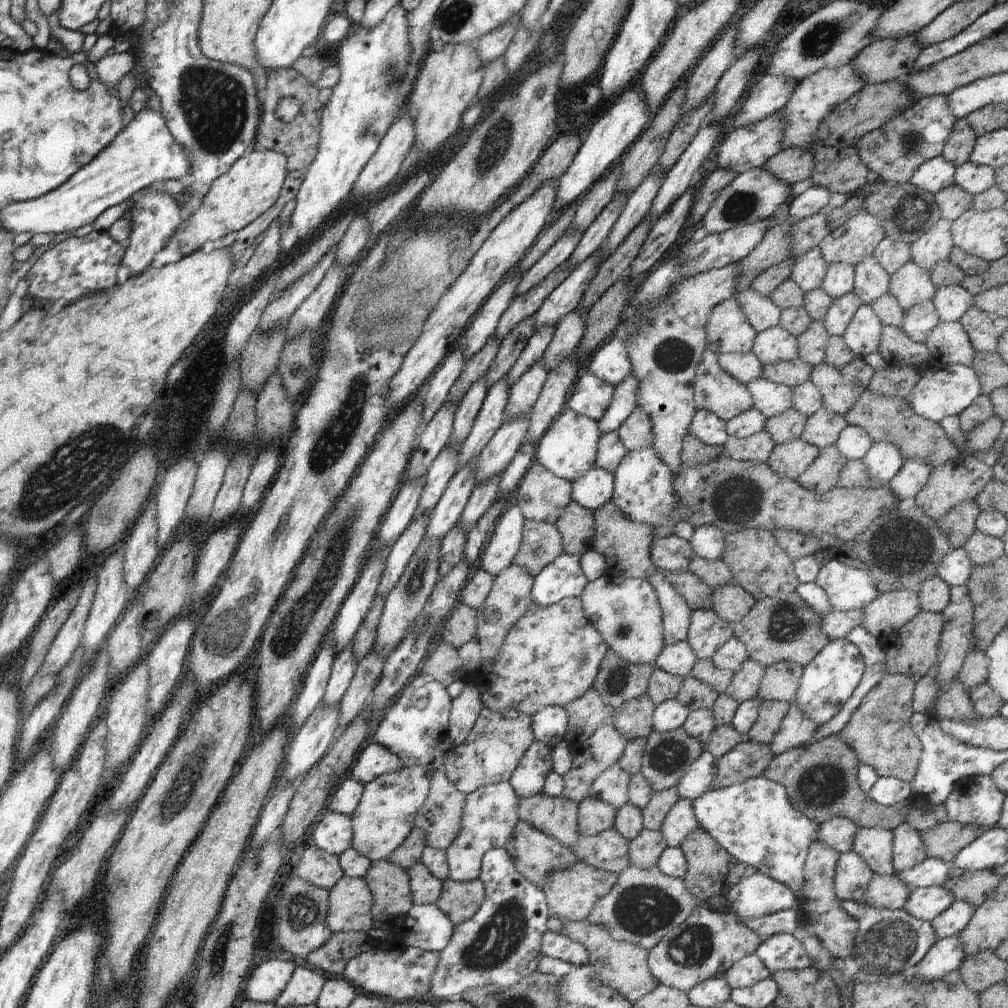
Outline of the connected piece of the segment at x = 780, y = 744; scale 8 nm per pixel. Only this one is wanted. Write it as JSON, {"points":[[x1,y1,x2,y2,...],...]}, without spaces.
{"points":[[791,702,790,709,769,748,774,756,799,748,814,739,818,728,794,702]]}

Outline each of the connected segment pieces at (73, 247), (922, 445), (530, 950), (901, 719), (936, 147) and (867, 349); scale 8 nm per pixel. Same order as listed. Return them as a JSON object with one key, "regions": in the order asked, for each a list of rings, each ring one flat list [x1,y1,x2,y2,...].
{"regions":[[[96,230,81,237,62,238,58,245,44,252,26,274,27,296,37,300,42,309,56,304,57,300,66,300,69,304,90,293,108,291,117,285,116,270,125,248,125,244,114,242,107,232]],[[864,390,856,404,843,417,847,425,862,427,868,432,873,442,884,440,892,443,900,450,904,461,910,458,924,460,934,469,946,464,948,460,957,459,961,454,940,423,920,416,906,399,879,396,872,394,870,390]],[[504,848,484,854,479,879,486,892,482,906,470,920,454,927,450,942,438,951,438,966,430,976,430,993,438,998,453,1000,463,991,486,984,512,988,518,980,536,972,543,957,541,941,550,918,543,890,518,872]],[[887,672,839,733,860,763,874,768,879,777,893,777,908,784,914,781,922,755,921,743,911,726,915,684,911,677]],[[948,95,921,97,880,128,867,132,856,146,858,156,869,170,878,174,879,180,908,183,921,164,941,156,942,147,946,144,956,121,957,118,954,118,948,106]],[[862,305,854,313,843,338,858,358,877,352,881,342,883,324,869,305]]]}

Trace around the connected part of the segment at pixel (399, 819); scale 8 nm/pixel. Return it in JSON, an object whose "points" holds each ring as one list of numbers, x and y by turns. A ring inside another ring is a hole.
{"points":[[432,766,402,767,366,783,362,798,351,814,353,830,351,848,370,861,388,860,415,827,416,812,426,802,434,772]]}

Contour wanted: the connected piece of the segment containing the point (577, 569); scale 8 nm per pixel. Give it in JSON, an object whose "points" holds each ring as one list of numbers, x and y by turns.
{"points":[[563,553,539,572,534,577,531,590,533,603,538,604,540,607,548,607,567,597,579,597,588,582,586,576,582,573,579,561,580,557,577,555]]}

